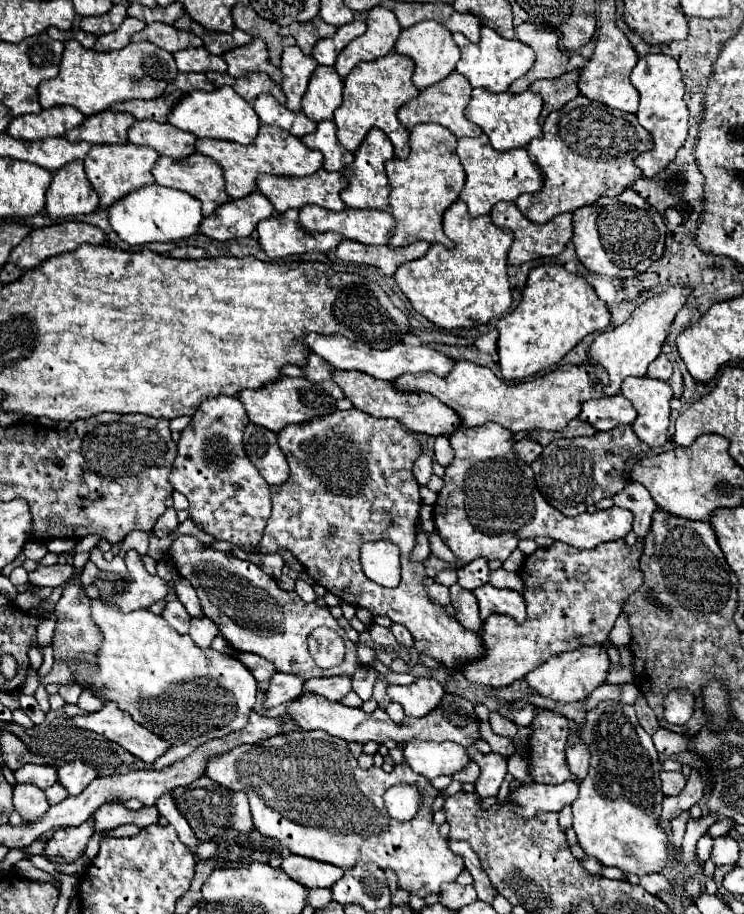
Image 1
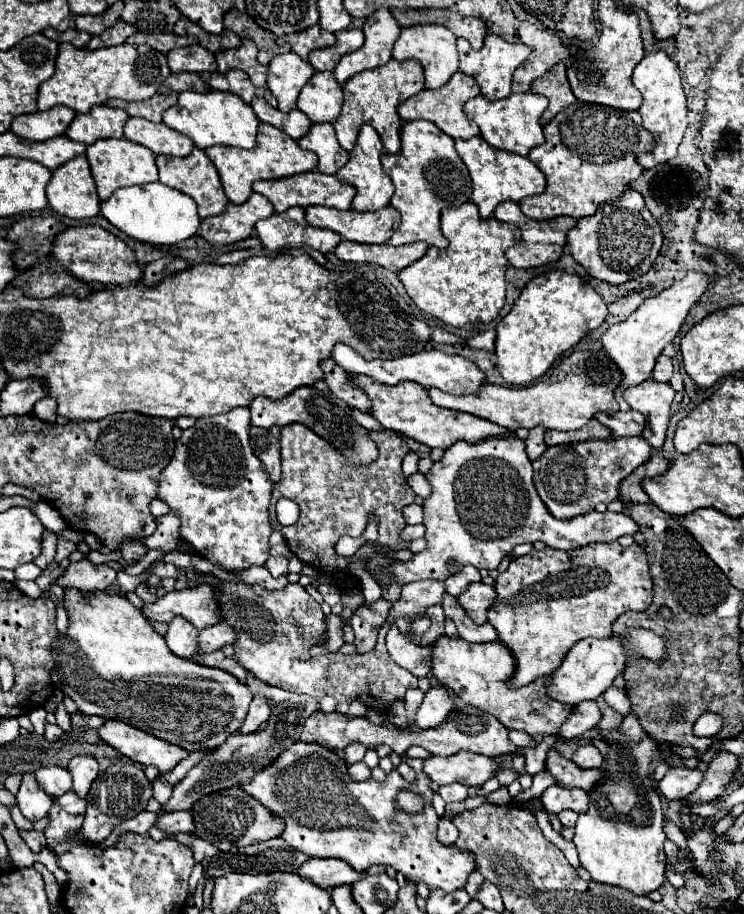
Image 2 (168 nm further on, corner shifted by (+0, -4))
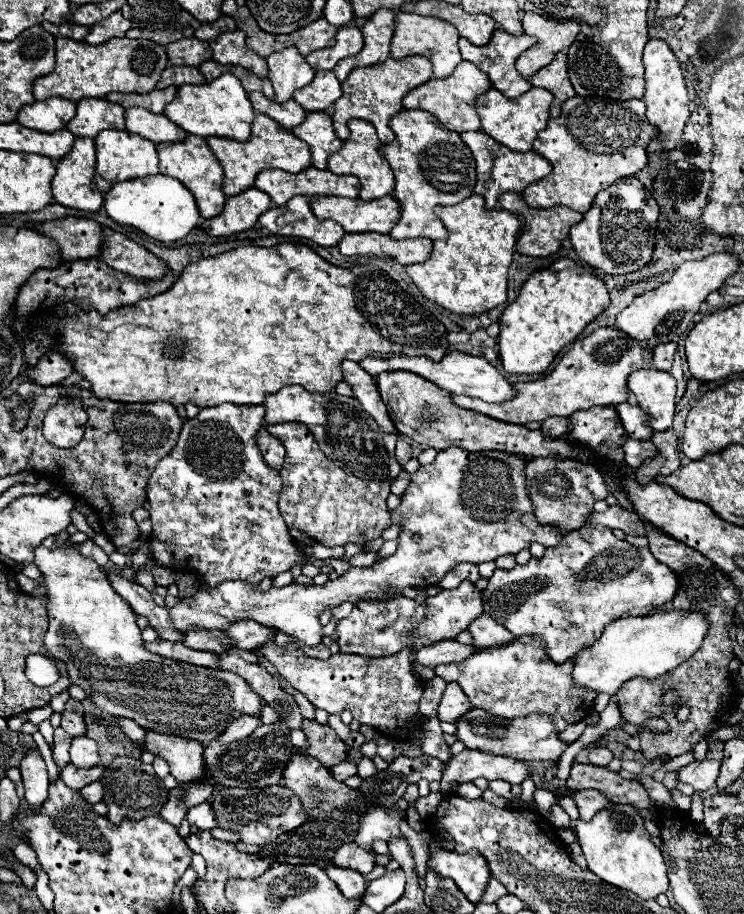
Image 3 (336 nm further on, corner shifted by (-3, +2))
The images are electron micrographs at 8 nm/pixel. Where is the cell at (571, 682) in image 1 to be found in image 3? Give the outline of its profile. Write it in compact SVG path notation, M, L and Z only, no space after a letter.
M694 610L694 612L652 612L644 618L624 618L612 622L596 644L588 646L586 650L578 652L576 666L574 666L574 680L580 686L586 686L596 692L616 694L616 690L630 678L658 678L684 660L688 660L696 648L702 646L702 640L708 634L708 618Z

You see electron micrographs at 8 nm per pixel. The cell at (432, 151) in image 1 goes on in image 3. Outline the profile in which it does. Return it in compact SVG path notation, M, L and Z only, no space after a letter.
M402 110L392 116L390 128L396 134L394 142L382 144L380 154L388 160L394 170L396 188L394 198L400 202L402 214L398 224L390 230L394 240L402 238L446 238L446 228L434 214L436 204L456 204L474 192L476 184L476 164L470 148L462 142L458 132L446 130L438 120L426 110Z

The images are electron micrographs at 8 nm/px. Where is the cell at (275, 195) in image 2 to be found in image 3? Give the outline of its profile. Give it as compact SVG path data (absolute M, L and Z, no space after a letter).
M306 168L298 174L288 174L282 170L262 170L256 176L254 186L266 192L274 204L284 206L292 196L344 196L356 198L360 192L360 182L356 176L338 176L330 170Z

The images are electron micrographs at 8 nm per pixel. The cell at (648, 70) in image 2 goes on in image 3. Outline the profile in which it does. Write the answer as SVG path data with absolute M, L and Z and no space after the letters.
M652 38L648 40L646 48L644 48L644 66L646 66L646 94L644 94L644 102L646 102L646 118L660 130L658 140L662 142L662 146L656 146L648 152L660 152L660 150L672 150L684 130L684 124L690 116L690 108L688 108L688 92L686 92L686 84L684 84L684 76L682 76L682 68L678 58L674 56L674 52L670 50L670 46L664 40Z

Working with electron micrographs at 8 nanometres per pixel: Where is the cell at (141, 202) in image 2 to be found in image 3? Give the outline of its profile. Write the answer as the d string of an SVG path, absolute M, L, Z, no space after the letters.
M164 174L114 184L104 194L104 208L114 222L134 226L142 230L146 236L164 244L184 238L200 222L196 202L188 188L184 188L178 180L170 180Z

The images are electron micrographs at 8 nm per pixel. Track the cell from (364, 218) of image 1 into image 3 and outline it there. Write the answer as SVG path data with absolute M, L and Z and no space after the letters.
M390 194L370 202L360 198L350 200L338 196L312 196L310 208L318 218L330 218L338 222L344 232L388 234L400 218L400 204Z

